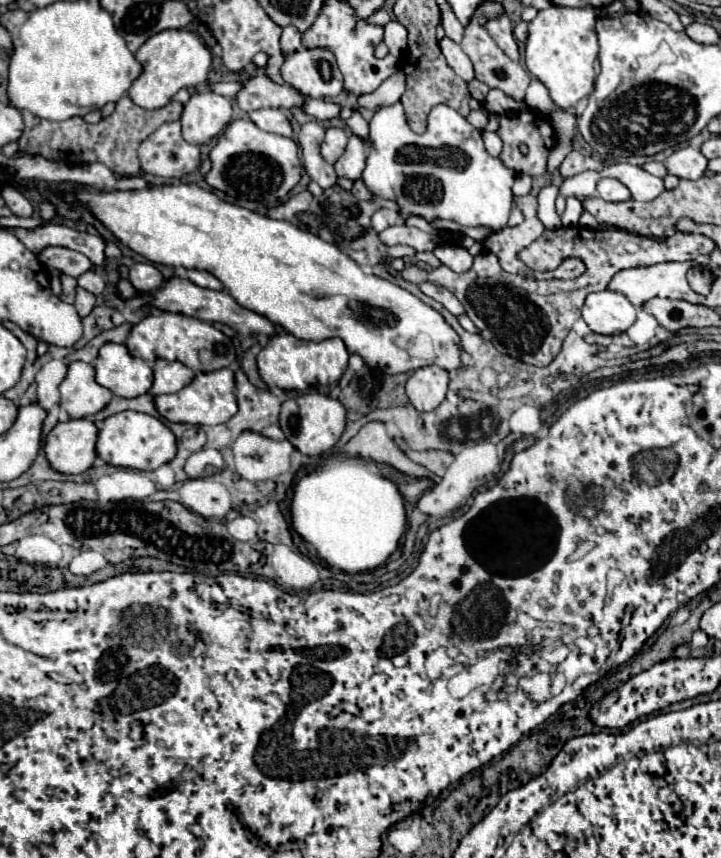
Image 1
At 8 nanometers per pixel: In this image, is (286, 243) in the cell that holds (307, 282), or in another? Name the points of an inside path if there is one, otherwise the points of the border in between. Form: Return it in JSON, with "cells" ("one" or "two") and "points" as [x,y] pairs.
{"cells":"one","points":[[303,260]]}

